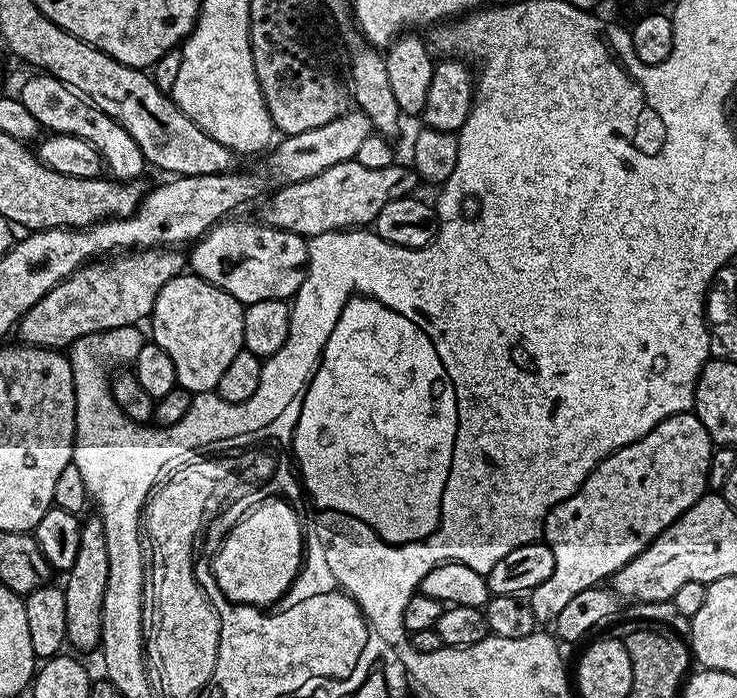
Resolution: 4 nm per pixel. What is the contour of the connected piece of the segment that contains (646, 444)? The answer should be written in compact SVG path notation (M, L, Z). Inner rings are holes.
M691 411L680 412L658 422L658 426L654 426L650 434L638 438L638 442L611 452L597 464L573 496L554 505L544 519L542 533L543 543L554 550L554 574L550 574L550 578L546 578L546 582L530 594L537 625L551 625L574 594L603 585L618 570L622 570L626 562L642 554L649 542L658 538L658 534L662 534L662 530L672 525L686 509L698 503L708 488L708 467L713 451L714 445L706 426L702 426L700 419Z

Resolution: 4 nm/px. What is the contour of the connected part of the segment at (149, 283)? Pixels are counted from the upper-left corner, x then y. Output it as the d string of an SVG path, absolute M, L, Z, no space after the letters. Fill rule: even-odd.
M172 246L142 248L116 254L111 258L97 258L85 264L84 267L76 269L65 280L58 282L58 286L54 286L54 290L50 290L50 294L38 298L38 302L34 302L34 306L30 306L30 310L26 310L26 314L18 325L18 333L20 332L21 338L24 339L21 341L34 348L64 350L83 336L114 330L122 326L136 326L141 323L139 320L147 321L151 317L154 302L158 298L162 286L166 286L166 282L170 282L175 276L181 275L185 271L186 256L185 253L183 256L180 252L183 251Z

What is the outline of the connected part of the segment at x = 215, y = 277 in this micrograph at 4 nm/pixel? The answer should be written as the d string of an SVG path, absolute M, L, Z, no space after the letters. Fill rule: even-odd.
M225 219L191 245L191 271L206 282L226 290L226 294L230 294L237 302L245 306L267 300L291 301L308 273L308 240L293 232L272 228L263 222L251 224L248 220L236 219Z

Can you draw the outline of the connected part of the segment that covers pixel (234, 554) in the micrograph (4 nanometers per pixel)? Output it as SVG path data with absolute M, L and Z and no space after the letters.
M273 498L256 505L228 532L216 550L218 552L212 562L212 572L214 582L223 590L223 594L229 603L238 606L266 608L275 604L288 592L303 564L302 522L305 518L303 509L295 509L283 498Z

